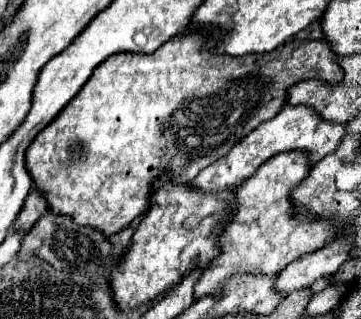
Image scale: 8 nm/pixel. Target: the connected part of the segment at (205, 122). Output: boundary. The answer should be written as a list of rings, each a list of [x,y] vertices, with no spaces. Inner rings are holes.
[[[191,32],[191,34],[183,34],[177,40],[169,40],[163,46],[159,46],[159,50],[155,50],[153,54],[115,54],[111,58],[107,58],[107,62],[103,62],[99,68],[95,68],[95,74],[91,76],[91,82],[87,82],[87,86],[83,86],[81,94],[77,94],[71,102],[71,106],[67,106],[67,110],[63,110],[59,114],[59,118],[55,118],[55,122],[51,122],[51,126],[47,126],[43,132],[37,134],[37,138],[31,142],[31,146],[27,148],[25,154],[25,166],[27,172],[31,174],[33,182],[35,182],[35,190],[41,192],[47,198],[49,210],[57,216],[69,216],[73,218],[75,224],[79,226],[91,226],[91,228],[99,228],[103,234],[113,236],[117,232],[121,232],[123,228],[127,228],[137,216],[147,212],[147,188],[151,186],[151,182],[165,172],[167,176],[171,176],[173,184],[189,184],[203,168],[207,168],[209,164],[213,164],[215,160],[219,160],[221,156],[225,156],[237,142],[241,142],[245,136],[249,136],[259,124],[271,120],[283,106],[287,100],[287,88],[291,84],[297,84],[301,80],[323,80],[327,84],[337,84],[343,78],[343,70],[337,64],[335,54],[331,54],[329,44],[325,40],[293,40],[289,44],[283,44],[279,48],[275,48],[273,52],[267,54],[249,54],[249,56],[219,56],[219,54],[211,54],[215,48],[215,38],[199,34],[199,32]]]

